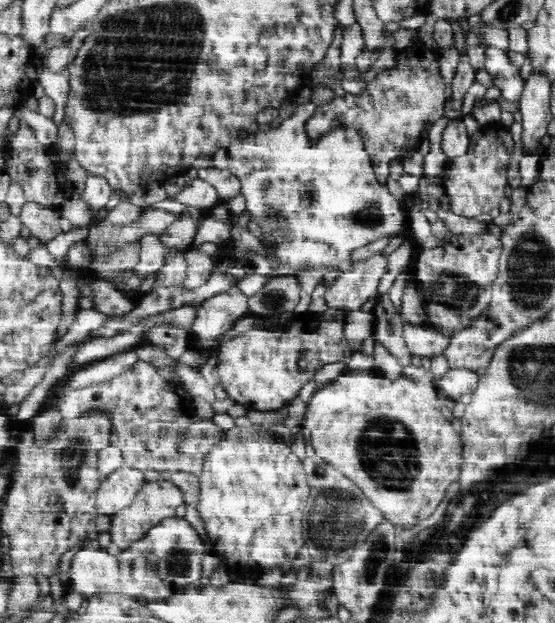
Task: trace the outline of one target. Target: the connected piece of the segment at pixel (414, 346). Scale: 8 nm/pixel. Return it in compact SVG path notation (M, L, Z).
M403 324L403 339L413 356L421 356L425 360L440 355L447 345L448 335L436 331L429 325Z

